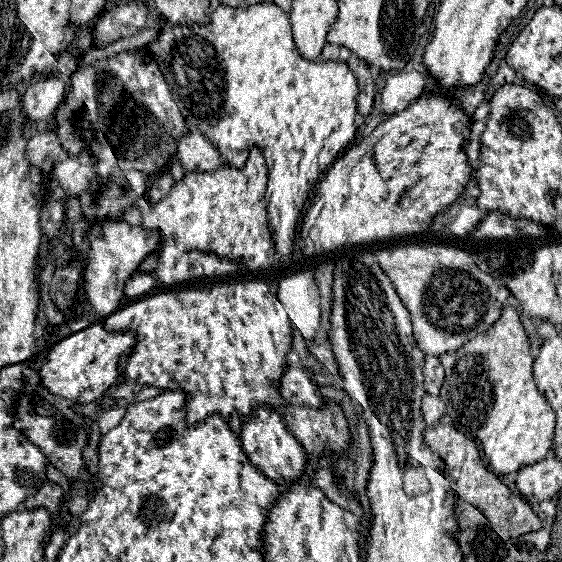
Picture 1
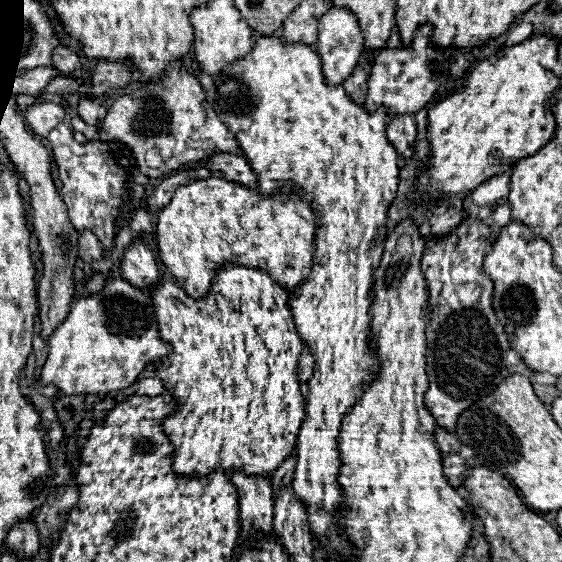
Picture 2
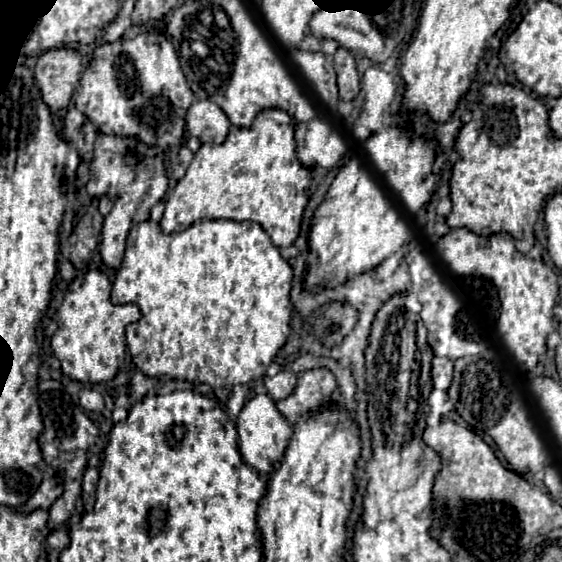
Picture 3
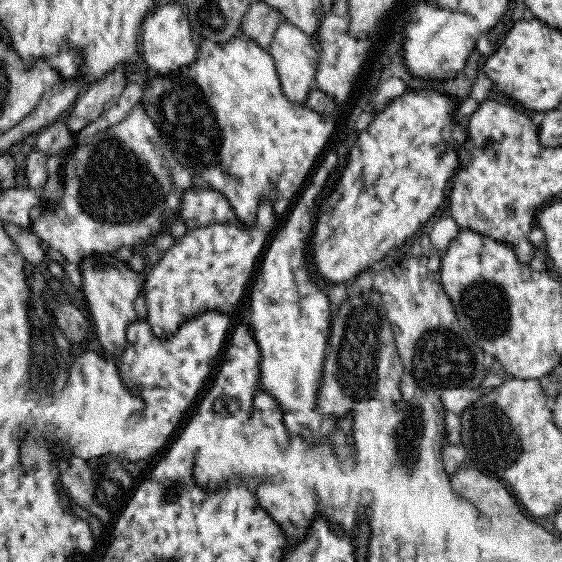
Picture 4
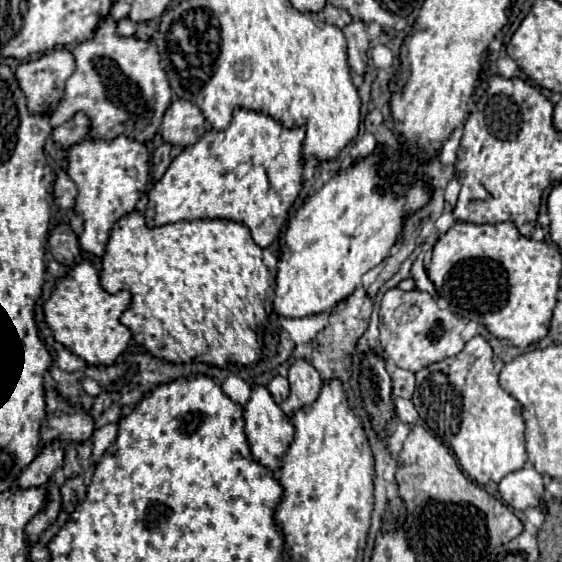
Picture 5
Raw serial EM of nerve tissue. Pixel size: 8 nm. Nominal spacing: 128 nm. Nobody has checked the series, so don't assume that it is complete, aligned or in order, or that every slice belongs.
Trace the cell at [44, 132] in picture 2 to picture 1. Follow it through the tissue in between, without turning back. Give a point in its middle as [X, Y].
[41, 99]

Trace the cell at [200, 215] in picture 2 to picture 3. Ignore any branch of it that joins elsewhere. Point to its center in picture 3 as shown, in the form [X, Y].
[252, 176]

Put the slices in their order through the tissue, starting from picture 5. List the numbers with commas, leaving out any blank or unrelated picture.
5, 3, 1, 4, 2

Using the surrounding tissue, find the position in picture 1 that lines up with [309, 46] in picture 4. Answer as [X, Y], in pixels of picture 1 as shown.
[324, 14]

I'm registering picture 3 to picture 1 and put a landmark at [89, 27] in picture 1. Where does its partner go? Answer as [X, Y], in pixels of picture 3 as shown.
[111, 30]

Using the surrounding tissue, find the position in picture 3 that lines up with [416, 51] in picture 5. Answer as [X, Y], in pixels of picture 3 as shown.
[403, 60]

